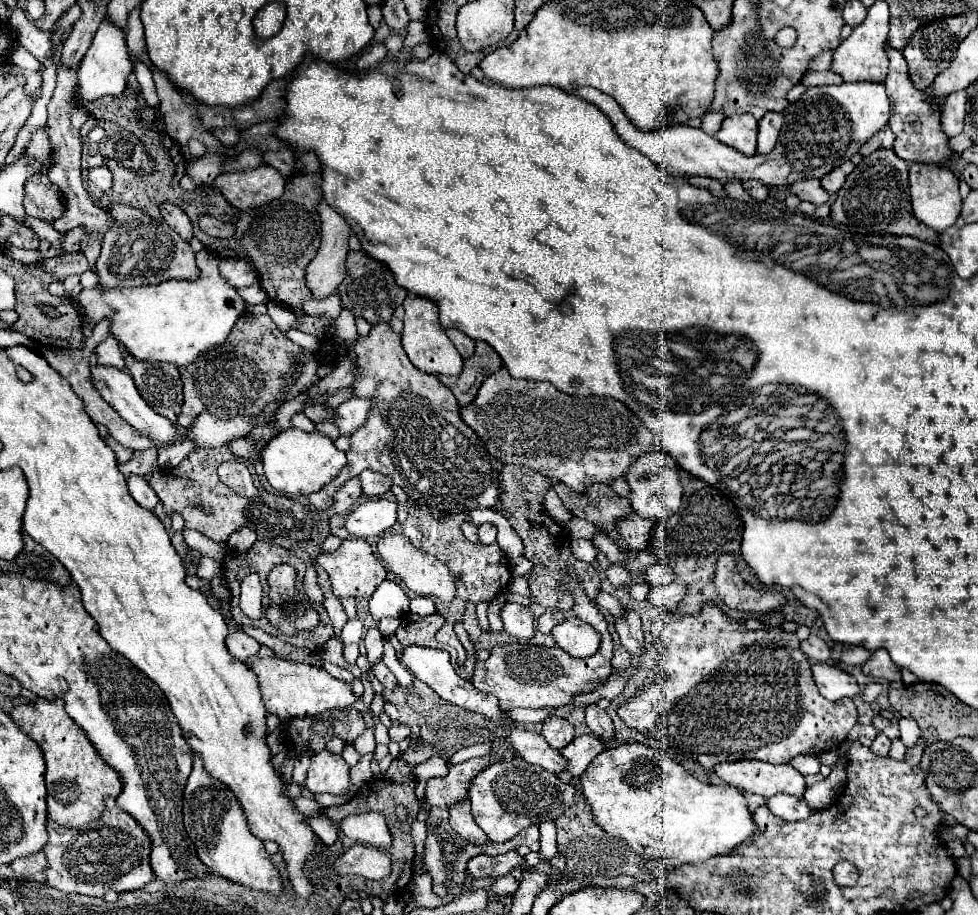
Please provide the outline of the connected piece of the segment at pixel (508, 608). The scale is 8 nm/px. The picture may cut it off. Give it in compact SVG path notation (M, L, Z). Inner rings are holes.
M506 603L502 607L502 621L504 621L504 629L508 635L520 639L520 641L530 641L534 637L534 617L530 607L524 605L516 605L516 603Z

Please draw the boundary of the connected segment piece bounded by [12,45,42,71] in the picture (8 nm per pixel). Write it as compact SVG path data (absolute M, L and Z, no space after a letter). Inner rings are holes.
M22 45L12 51L12 59L14 59L12 63L18 65L20 69L30 69L30 71L40 71L40 69L42 69L42 63L36 61Z

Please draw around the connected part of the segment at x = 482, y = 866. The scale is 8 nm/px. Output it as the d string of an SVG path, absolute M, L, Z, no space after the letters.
M508 851L504 855L478 855L474 859L470 859L468 863L468 873L476 879L480 877L504 877L512 871L512 867L522 865L524 859L516 853L516 851Z

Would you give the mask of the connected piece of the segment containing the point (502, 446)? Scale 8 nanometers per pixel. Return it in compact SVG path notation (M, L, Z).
M506 367L498 369L492 377L488 377L488 379L484 381L484 385L482 385L480 391L478 391L476 401L474 401L472 405L468 405L468 407L462 409L462 419L466 421L466 425L470 425L470 427L478 433L478 437L482 439L482 443L488 447L488 451L490 451L498 461L530 467L530 469L534 469L534 471L538 471L538 473L542 473L542 475L546 475L546 477L552 477L552 479L564 483L568 489L572 489L572 491L576 491L576 493L586 493L586 489L588 489L590 485L594 485L594 483L612 483L614 479L624 477L624 475L626 475L626 461L632 459L632 463L634 463L634 461L638 459L638 455L644 455L646 451L656 449L656 443L658 443L658 435L652 433L642 421L638 421L638 417L636 417L622 401L618 401L618 399L614 399L614 397L596 397L596 395L586 397L586 399L584 399L584 397L572 397L572 395L566 395L566 393L560 393L560 391L558 391L556 387L552 387L550 383L528 381L528 379L514 379L514 377L510 377L510 373L508 373Z

